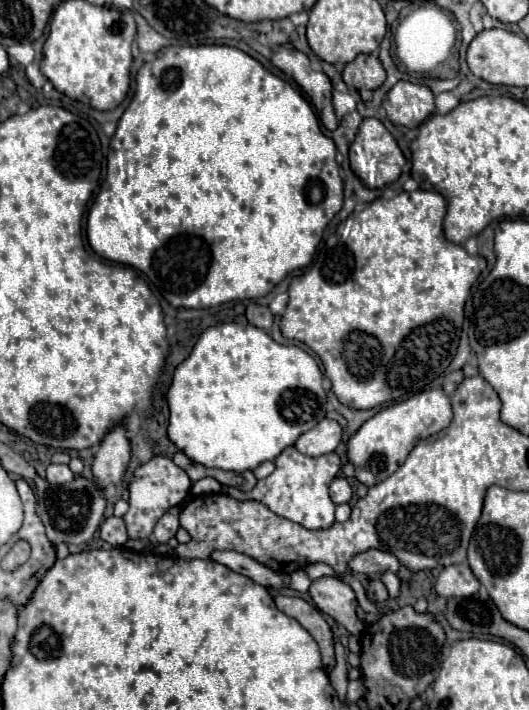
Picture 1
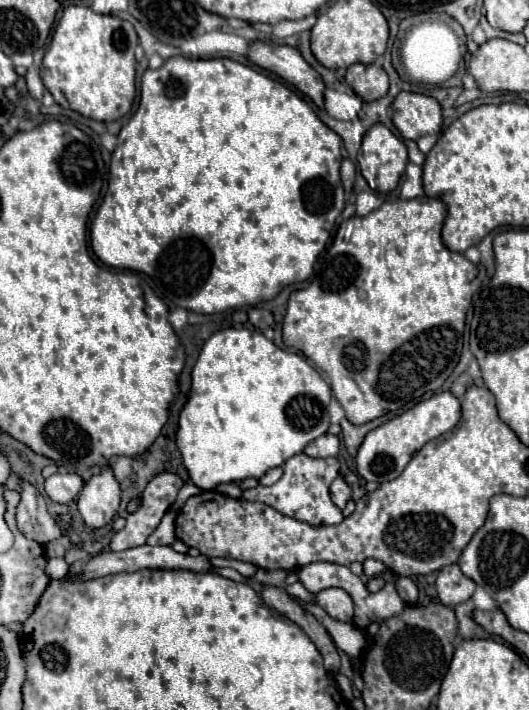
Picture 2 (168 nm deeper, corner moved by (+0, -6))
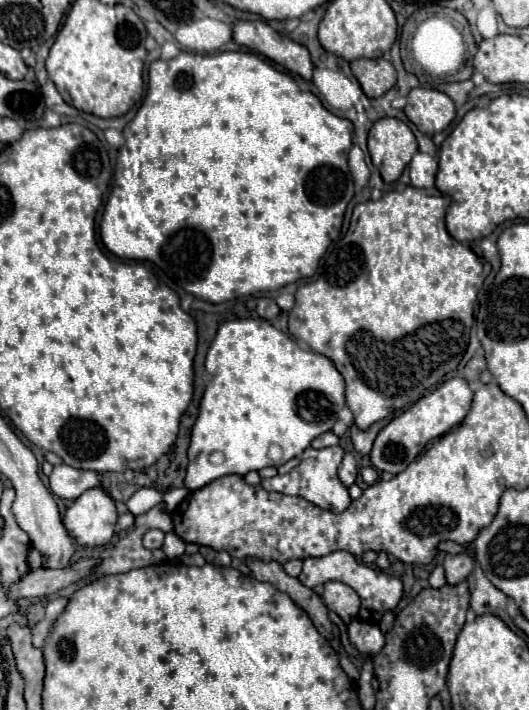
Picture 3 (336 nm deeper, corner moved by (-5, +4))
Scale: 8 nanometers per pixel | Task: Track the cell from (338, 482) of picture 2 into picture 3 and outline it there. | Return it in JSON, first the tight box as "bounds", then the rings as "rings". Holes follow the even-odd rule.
{"bounds":[338,452,358,486],"rings":[[[346,452],[344,460],[342,460],[340,468],[338,468],[338,476],[340,476],[340,480],[342,480],[344,486],[352,486],[354,480],[356,480],[356,474],[358,474],[356,460],[354,460],[354,456],[350,452]]]}

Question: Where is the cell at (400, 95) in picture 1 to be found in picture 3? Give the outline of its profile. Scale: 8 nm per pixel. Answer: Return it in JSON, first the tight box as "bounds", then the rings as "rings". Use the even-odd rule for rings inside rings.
{"bounds":[404,88,456,134],"rings":[[[414,88],[408,94],[408,104],[404,108],[410,122],[424,134],[436,134],[450,126],[456,116],[454,102],[448,94],[438,90]]]}

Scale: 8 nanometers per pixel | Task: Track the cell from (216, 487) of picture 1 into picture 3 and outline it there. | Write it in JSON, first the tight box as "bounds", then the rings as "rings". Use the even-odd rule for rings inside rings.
{"bounds":[184,318,346,492],"rings":[[[261,318],[235,319],[222,324],[208,348],[206,370],[212,374],[212,380],[206,386],[200,402],[200,414],[192,428],[192,442],[188,450],[190,464],[184,478],[184,488],[190,492],[226,474],[248,474],[250,470],[288,462],[302,454],[316,436],[332,430],[338,412],[346,406],[344,378],[332,360],[324,354],[302,350],[292,338]],[[216,450],[224,454],[222,464],[210,462],[210,454]]]}

